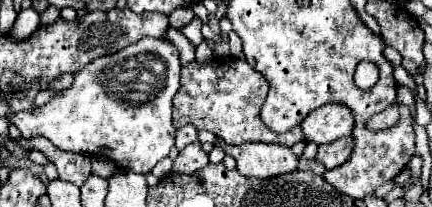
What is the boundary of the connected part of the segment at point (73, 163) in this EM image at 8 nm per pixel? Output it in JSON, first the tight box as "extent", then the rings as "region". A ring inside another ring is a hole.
{"extent":[19,136,91,186],"region":[[[35,136],[29,142],[25,138],[19,140],[25,148],[35,148],[41,150],[57,168],[59,178],[73,182],[77,186],[81,186],[85,182],[85,178],[91,174],[91,162],[87,154],[71,154],[71,152],[63,152],[55,146],[51,146],[51,142],[47,142],[47,138]]]}

